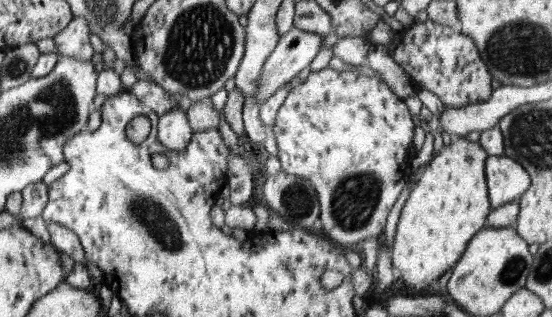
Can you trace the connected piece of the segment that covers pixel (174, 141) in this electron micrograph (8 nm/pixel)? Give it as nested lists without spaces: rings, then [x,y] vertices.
[[[182,109],[169,110],[158,121],[158,141],[169,150],[182,151],[192,137],[192,128],[187,114]]]

